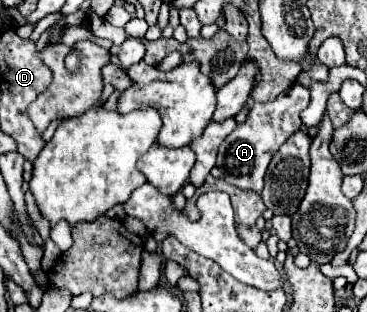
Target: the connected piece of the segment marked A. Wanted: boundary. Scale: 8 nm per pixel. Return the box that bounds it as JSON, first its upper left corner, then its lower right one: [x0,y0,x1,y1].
[211,85,309,189]

